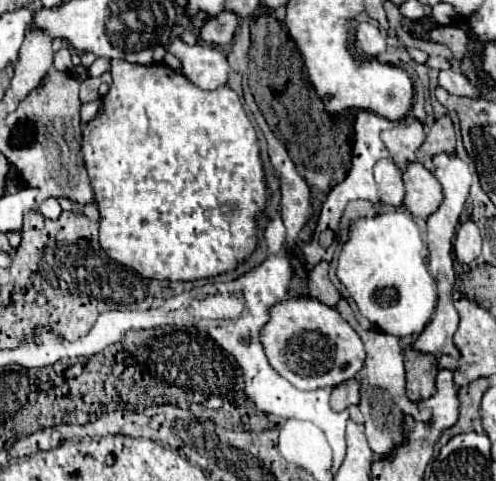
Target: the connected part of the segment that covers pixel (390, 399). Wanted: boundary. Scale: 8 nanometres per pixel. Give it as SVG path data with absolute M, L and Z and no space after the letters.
M342 298L336 304L336 310L342 314L342 318L358 332L358 336L364 342L366 348L366 366L360 370L360 412L364 414L364 424L366 424L366 438L368 444L374 452L374 456L378 460L386 460L394 454L396 448L400 448L406 442L406 432L404 432L404 416L414 416L416 422L424 422L424 424L432 424L432 412L424 412L422 408L418 408L416 402L412 402L406 396L406 372L404 372L404 354L400 348L400 340L396 336L384 334L380 330L364 330L360 328L360 324L354 318L354 312L350 308L350 304Z

